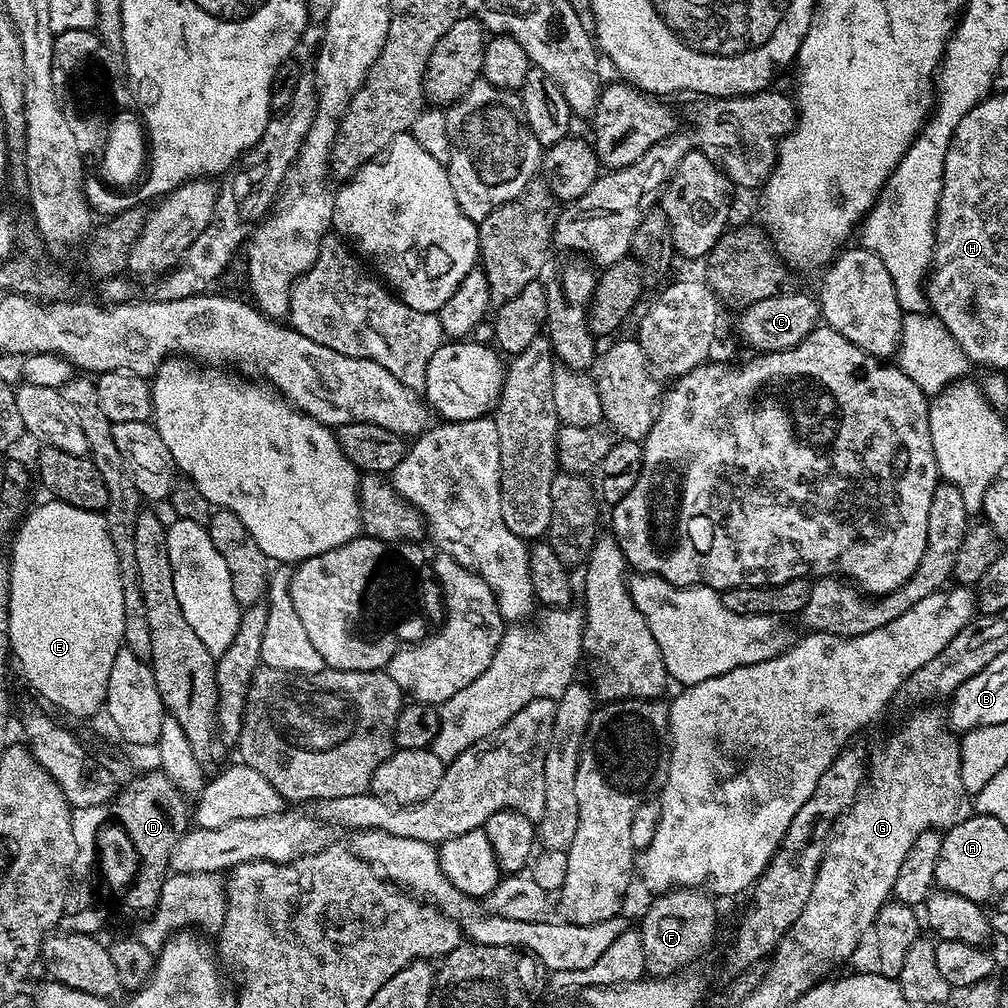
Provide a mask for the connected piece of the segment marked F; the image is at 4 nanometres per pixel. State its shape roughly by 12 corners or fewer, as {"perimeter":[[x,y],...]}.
{"perimeter":[[673,888],[638,925],[652,978],[674,976],[711,946],[717,901]]}

